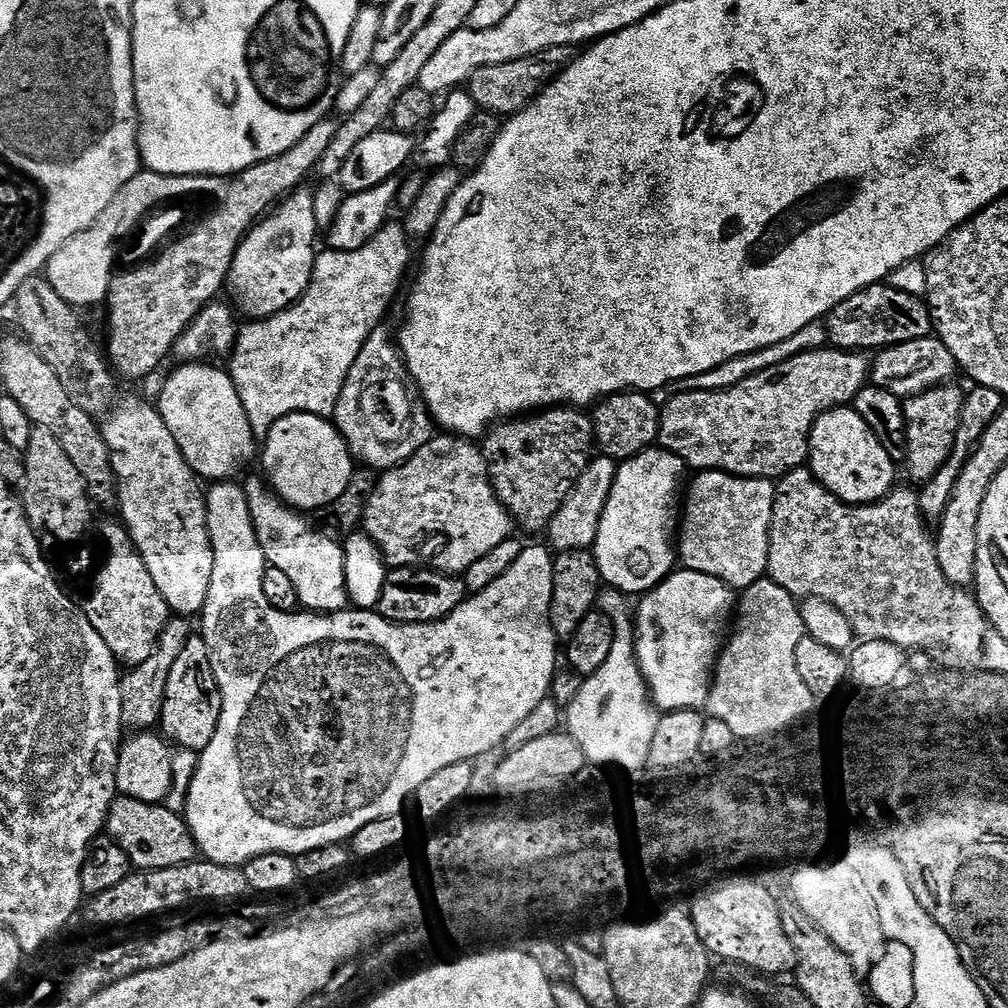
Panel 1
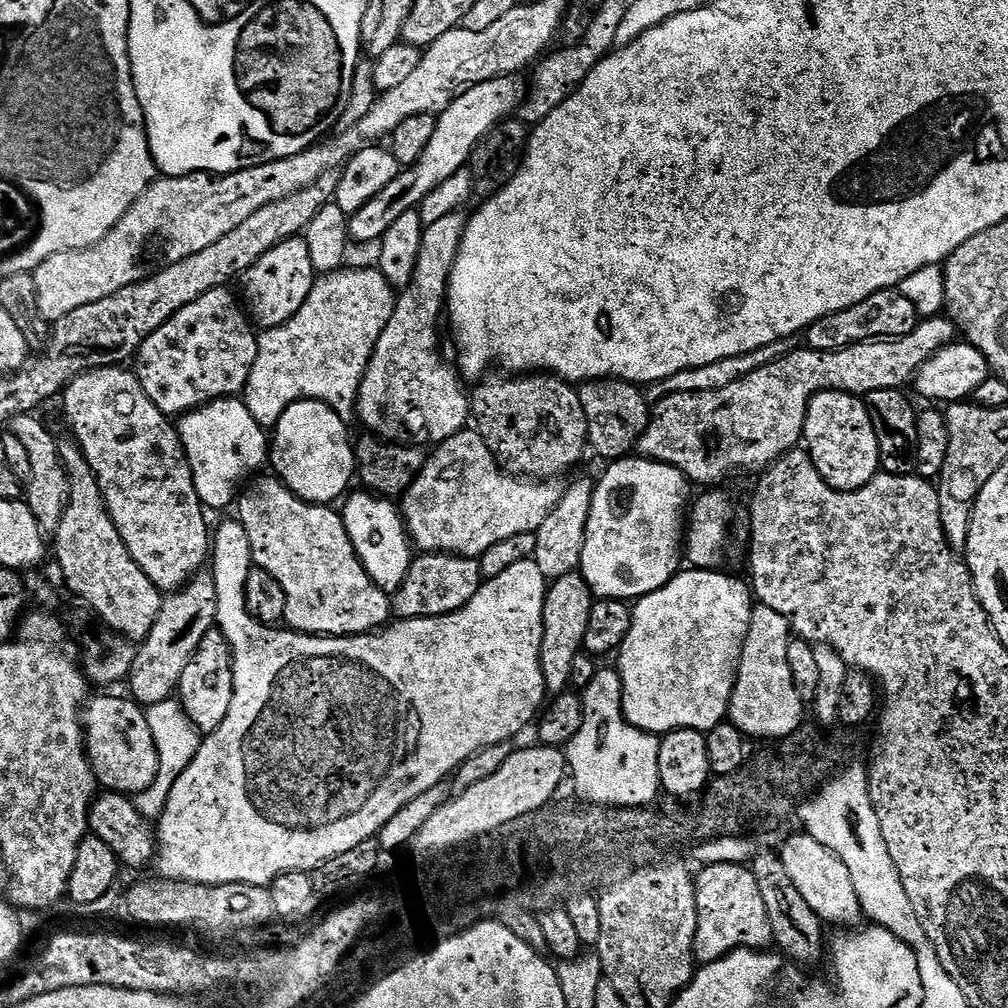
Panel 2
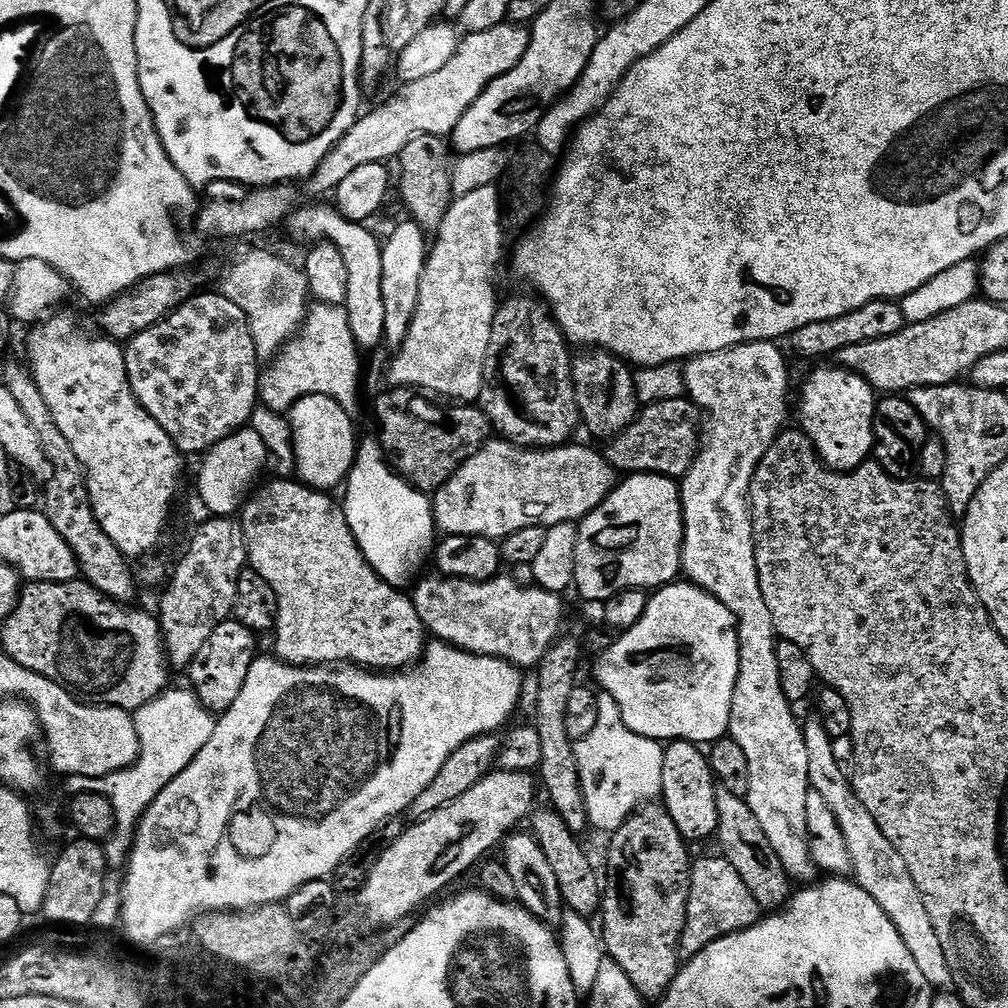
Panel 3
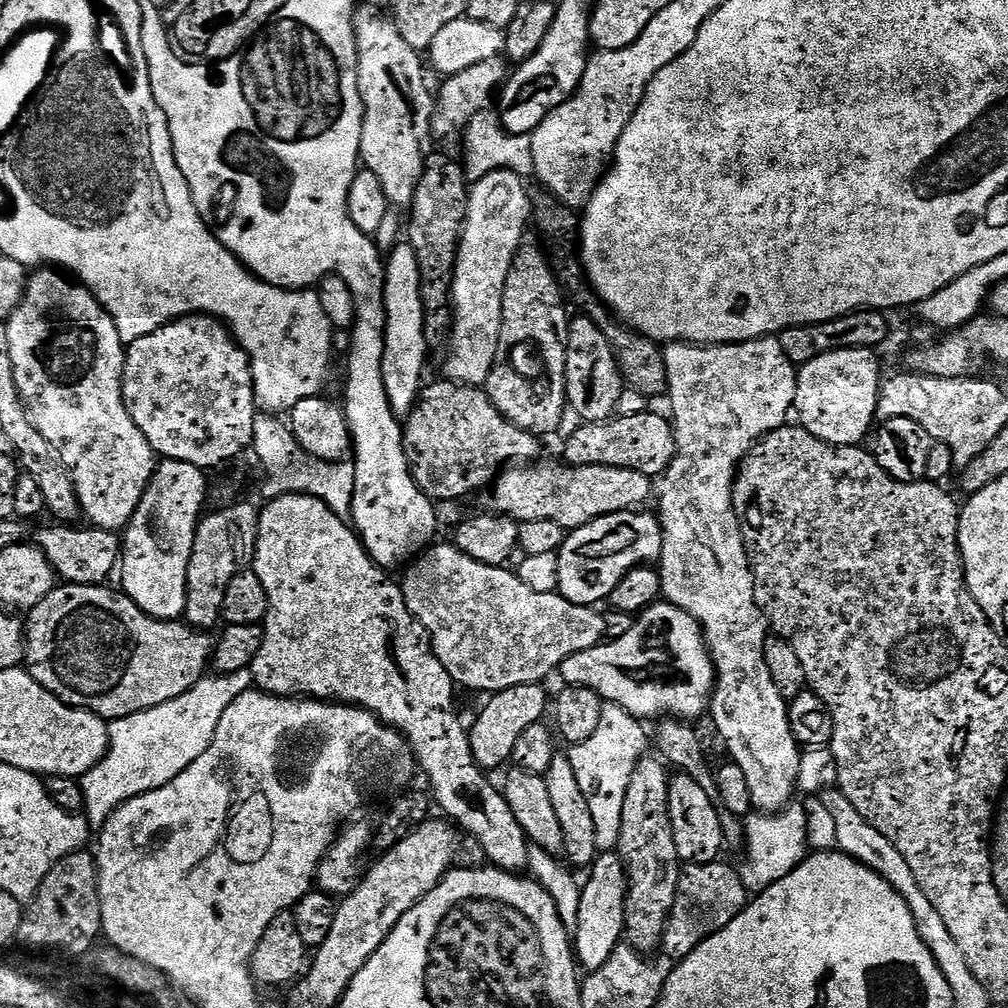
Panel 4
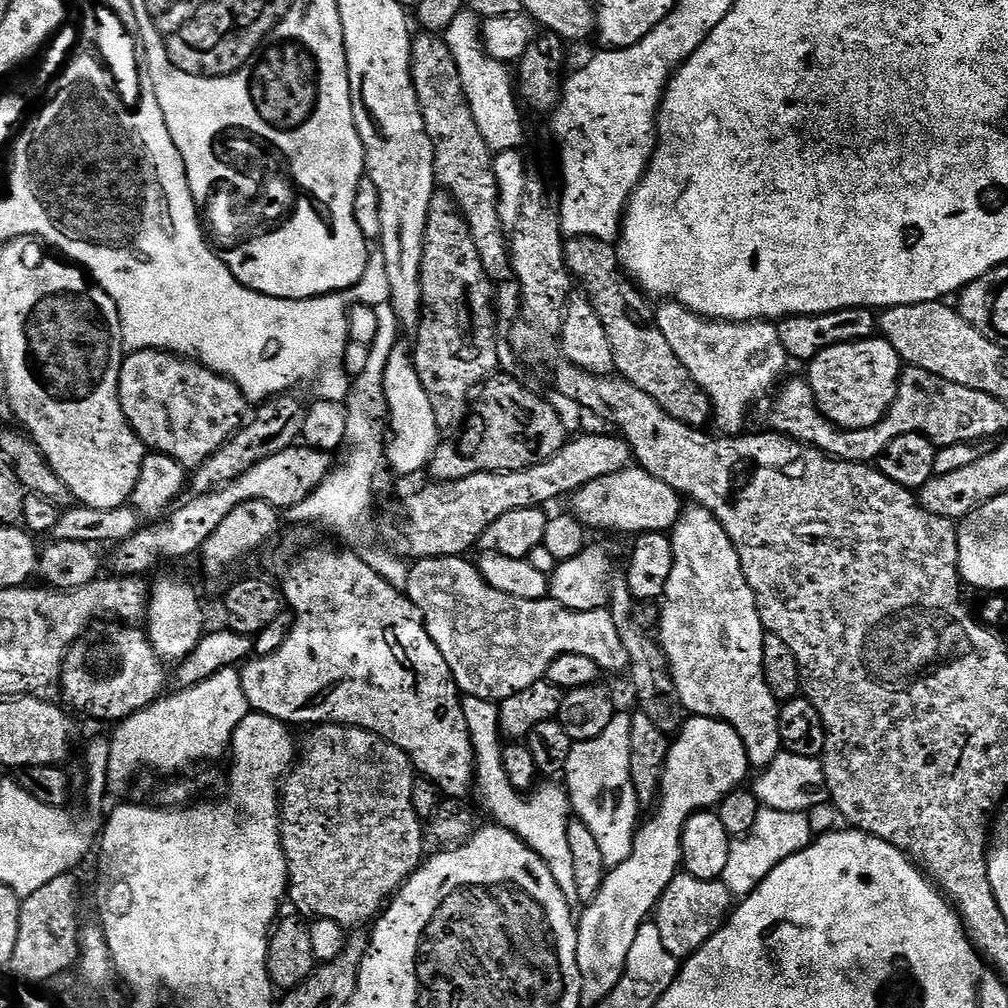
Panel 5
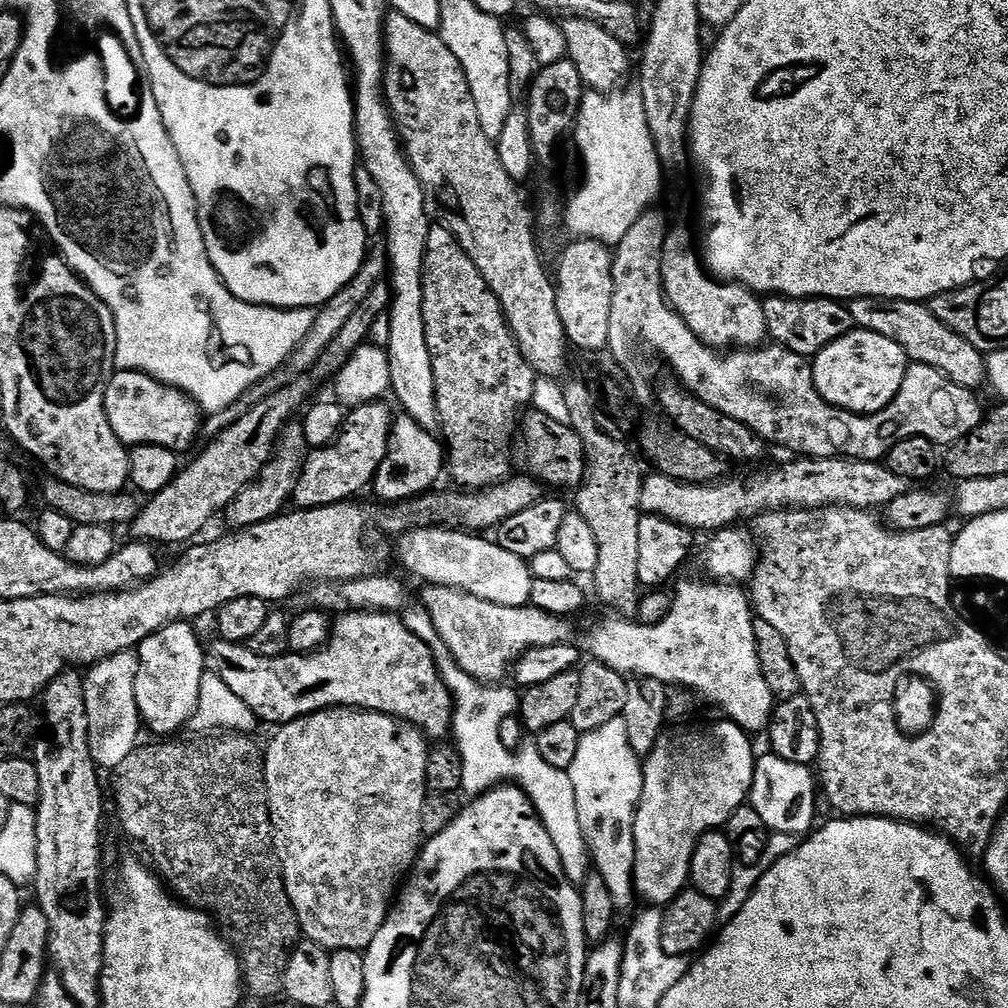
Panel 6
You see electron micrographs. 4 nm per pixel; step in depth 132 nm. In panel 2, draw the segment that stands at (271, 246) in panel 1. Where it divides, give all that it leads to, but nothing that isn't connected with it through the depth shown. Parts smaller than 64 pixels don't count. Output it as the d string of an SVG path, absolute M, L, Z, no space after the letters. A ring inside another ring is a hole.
M303 237L287 239L267 251L240 279L240 294L253 325L268 331L284 325L302 308L318 278Z

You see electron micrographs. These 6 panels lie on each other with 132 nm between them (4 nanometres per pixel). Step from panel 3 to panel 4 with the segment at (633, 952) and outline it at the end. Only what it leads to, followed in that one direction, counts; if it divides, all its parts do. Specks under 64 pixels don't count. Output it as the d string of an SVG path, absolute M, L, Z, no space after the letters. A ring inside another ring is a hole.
M646 754L634 768L630 776L630 786L626 786L626 802L622 802L622 830L618 845L618 859L624 864L628 876L628 897L624 903L624 931L626 942L637 952L652 954L664 942L664 927L668 925L668 915L678 894L682 861L678 846L674 842L670 822L670 779L669 765L656 754Z

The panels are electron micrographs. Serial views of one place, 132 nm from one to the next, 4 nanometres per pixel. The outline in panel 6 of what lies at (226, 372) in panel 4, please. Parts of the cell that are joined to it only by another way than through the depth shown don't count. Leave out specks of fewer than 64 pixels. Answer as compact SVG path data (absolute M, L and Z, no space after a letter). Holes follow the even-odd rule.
M116 370L104 385L104 413L110 430L125 446L153 444L183 454L202 432L202 413L190 397L144 372Z

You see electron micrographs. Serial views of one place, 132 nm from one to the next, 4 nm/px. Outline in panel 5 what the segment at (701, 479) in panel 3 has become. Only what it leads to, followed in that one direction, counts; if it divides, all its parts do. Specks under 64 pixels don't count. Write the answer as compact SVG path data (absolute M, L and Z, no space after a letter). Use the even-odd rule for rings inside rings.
M665 301L659 306L655 309L658 330L665 335L670 350L673 350L675 357L682 362L682 366L686 368L692 381L701 392L708 396L712 405L714 424L720 427L717 429L724 434L739 433L743 429L740 427L748 420L748 411L777 387L778 381L781 379L779 376L783 374L786 364L790 362L790 357L786 354L785 347L782 346L778 336L776 324L761 320L707 320L676 301ZM699 506L688 507L681 511L675 528L670 532L674 568L670 570L670 582L666 582L662 597L659 645L668 660L683 711L693 716L726 721L736 731L738 738L742 738L749 765L753 769L763 770L782 751L780 708L774 694L770 694L762 666L766 629L760 621L760 611L756 608L756 599L744 577L734 542L730 542L726 530L716 521L714 514L710 514L710 510Z

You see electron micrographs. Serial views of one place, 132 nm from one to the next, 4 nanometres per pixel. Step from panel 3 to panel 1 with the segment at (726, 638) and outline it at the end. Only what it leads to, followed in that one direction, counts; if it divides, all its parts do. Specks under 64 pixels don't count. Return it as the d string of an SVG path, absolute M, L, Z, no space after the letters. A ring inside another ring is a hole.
M676 570L641 600L644 601L640 604L640 613L637 611L634 616L636 660L648 684L648 695L653 704L664 712L703 709L708 702L710 669L722 651L734 620L738 600L733 589L718 578L710 578L710 574Z

